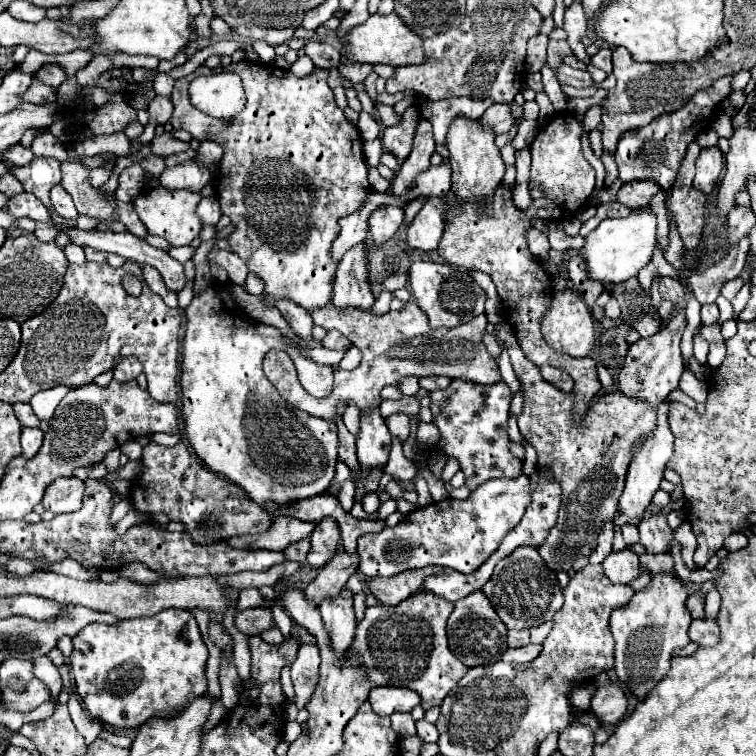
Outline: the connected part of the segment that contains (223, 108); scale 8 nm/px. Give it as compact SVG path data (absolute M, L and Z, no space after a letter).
M221 72L199 76L189 88L191 104L213 118L231 118L245 106L245 92L237 74Z

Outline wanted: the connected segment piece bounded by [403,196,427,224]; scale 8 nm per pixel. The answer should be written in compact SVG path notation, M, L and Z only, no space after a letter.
M419 196L419 198L411 200L411 202L403 208L403 212L405 212L405 224L411 224L411 222L413 222L413 218L417 216L417 212L423 208L425 202L427 202L427 198L425 198L425 196Z

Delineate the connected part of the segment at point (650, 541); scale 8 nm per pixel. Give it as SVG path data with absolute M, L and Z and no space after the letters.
M657 514L653 518L645 518L639 526L639 536L641 544L645 546L647 554L657 556L669 552L671 540L675 540L675 530L669 528L665 514Z

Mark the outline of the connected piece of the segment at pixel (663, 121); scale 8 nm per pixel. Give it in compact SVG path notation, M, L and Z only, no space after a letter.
M731 74L723 76L721 80L713 82L707 90L697 92L677 112L663 114L657 120L653 120L651 124L639 128L639 130L625 132L625 136L621 136L621 144L617 144L617 152L615 152L615 160L617 160L617 166L619 166L619 178L623 182L655 180L661 186L661 190L667 192L675 184L679 162L683 160L683 156L687 152L687 146L691 142L695 142L703 122L709 120L709 116L713 116L717 112L719 104L725 98L729 98L731 82L733 82Z

